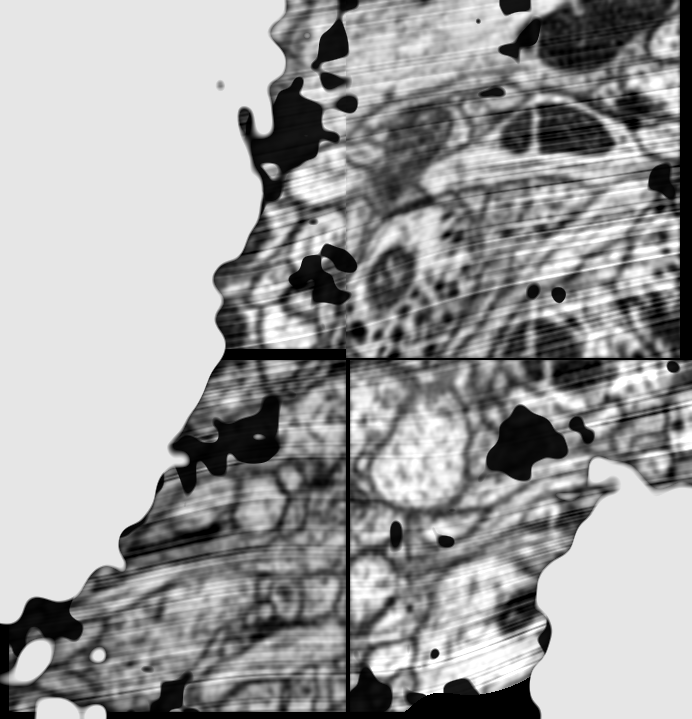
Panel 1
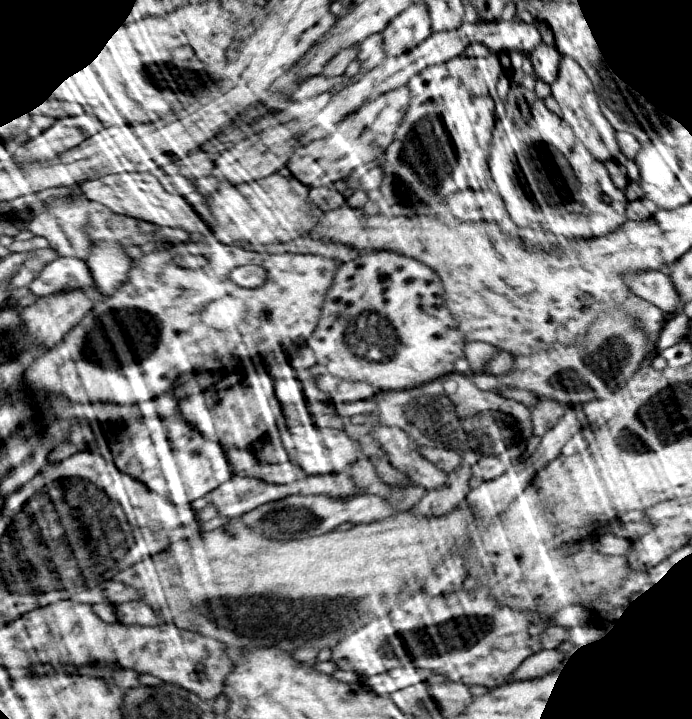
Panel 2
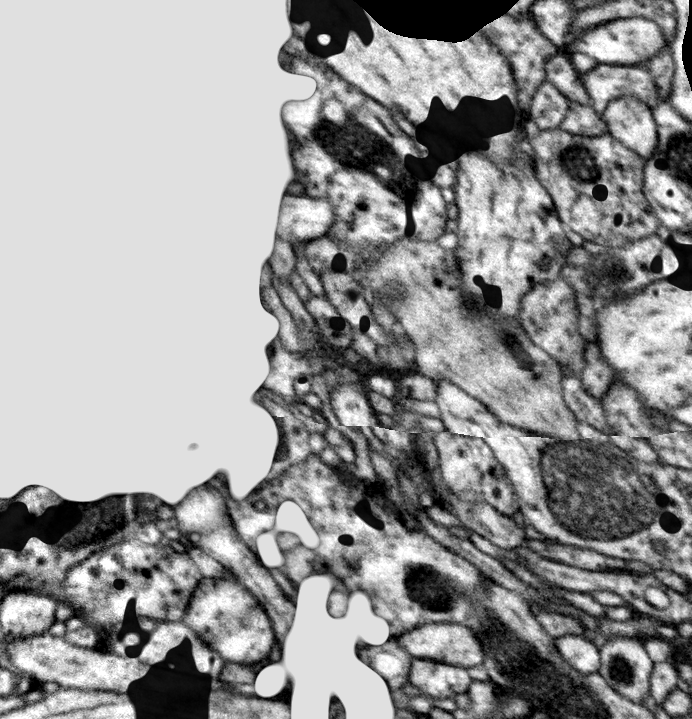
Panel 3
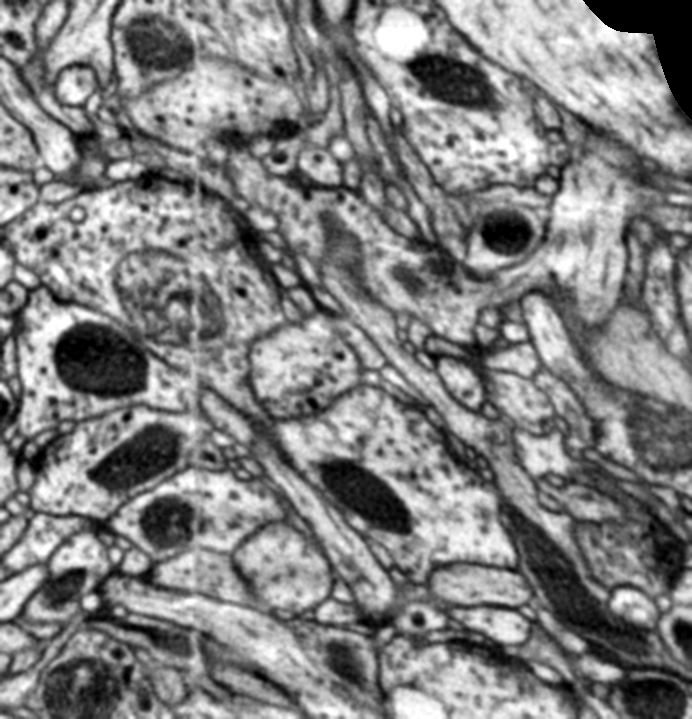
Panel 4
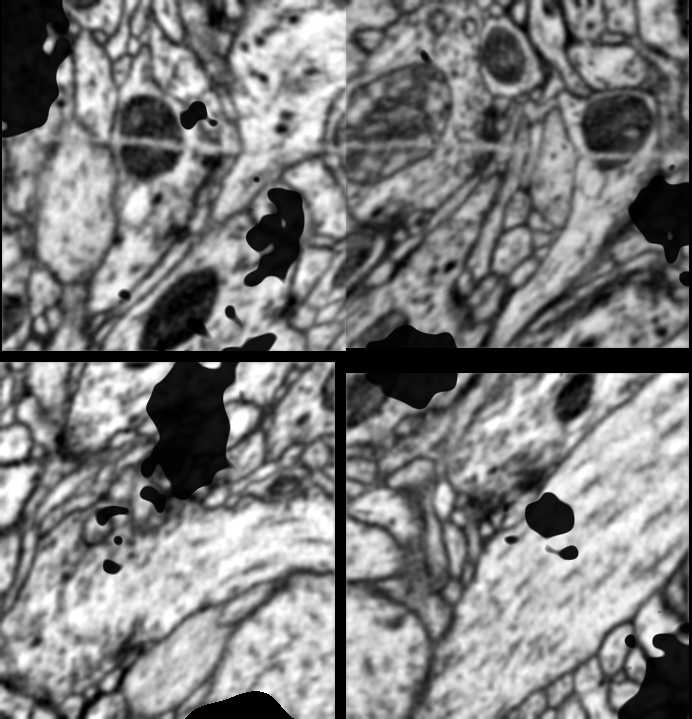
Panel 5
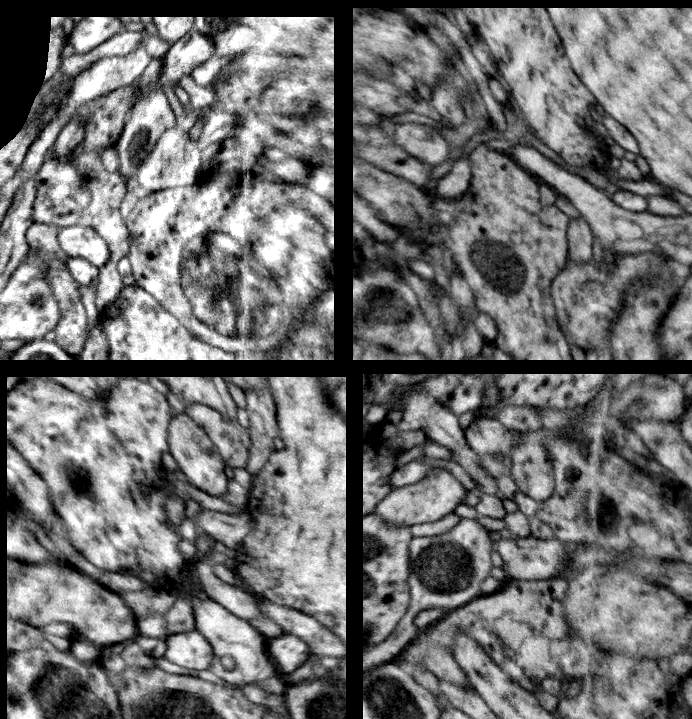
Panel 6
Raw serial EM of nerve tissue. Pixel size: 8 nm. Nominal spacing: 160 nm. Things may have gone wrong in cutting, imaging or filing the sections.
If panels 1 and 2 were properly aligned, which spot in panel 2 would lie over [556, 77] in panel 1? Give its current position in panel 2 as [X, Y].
[639, 398]

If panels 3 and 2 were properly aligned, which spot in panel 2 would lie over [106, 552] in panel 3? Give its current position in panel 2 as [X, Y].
[390, 128]

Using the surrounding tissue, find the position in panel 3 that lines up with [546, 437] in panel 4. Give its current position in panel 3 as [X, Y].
[479, 497]

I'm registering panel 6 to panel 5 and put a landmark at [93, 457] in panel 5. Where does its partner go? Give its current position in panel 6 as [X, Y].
[209, 569]

